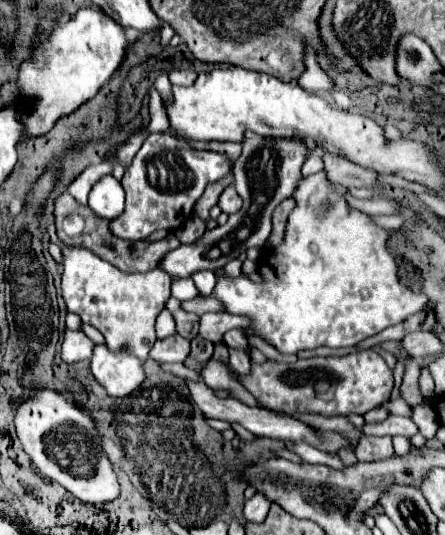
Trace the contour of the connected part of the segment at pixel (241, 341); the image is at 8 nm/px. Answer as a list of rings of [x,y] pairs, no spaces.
[[[240,328],[231,329],[226,332],[223,336],[223,342],[228,347],[241,350],[246,350],[249,346],[248,339]]]

